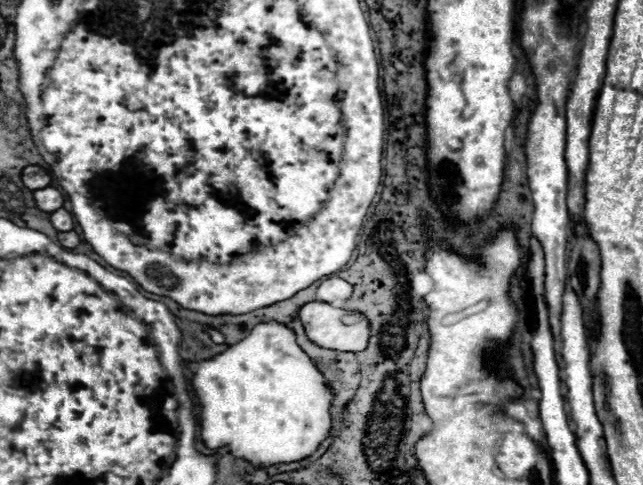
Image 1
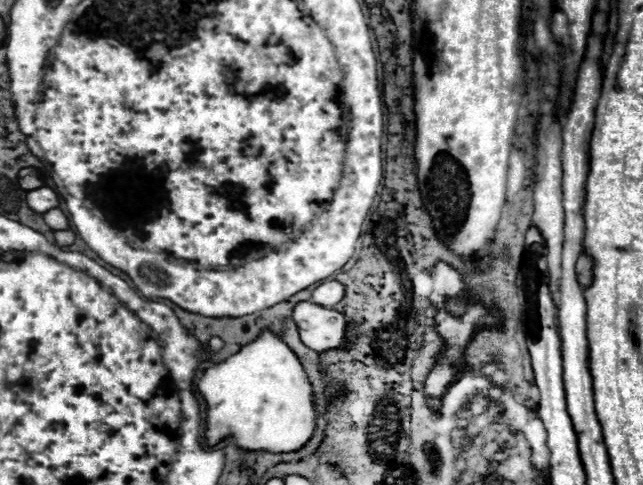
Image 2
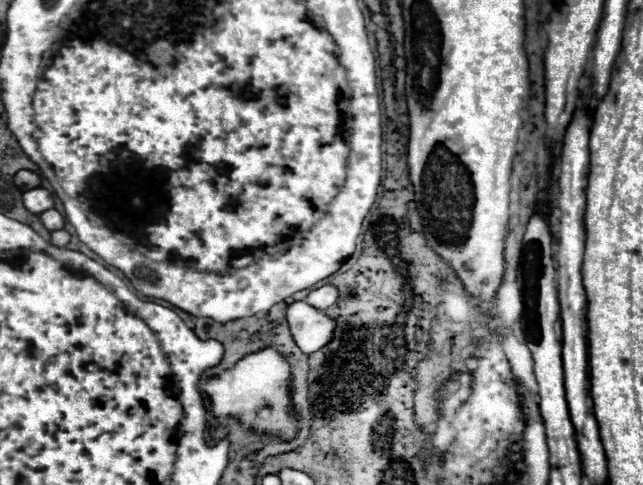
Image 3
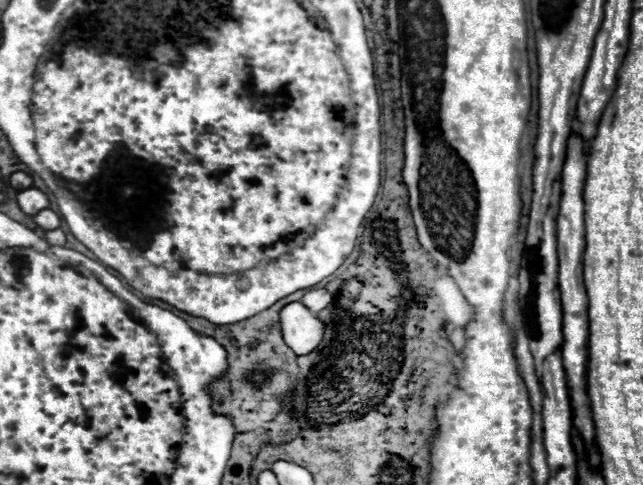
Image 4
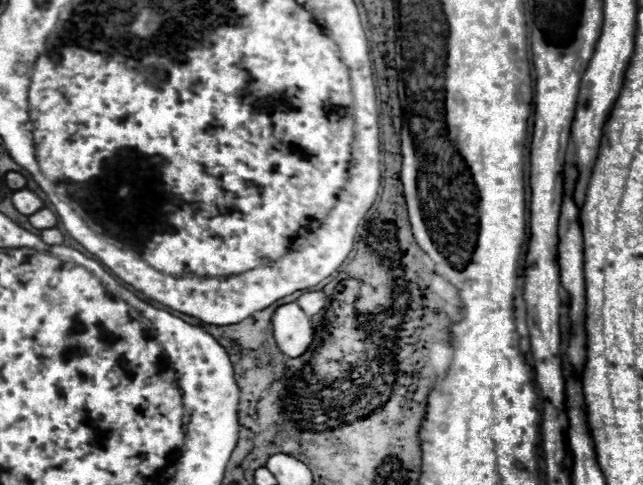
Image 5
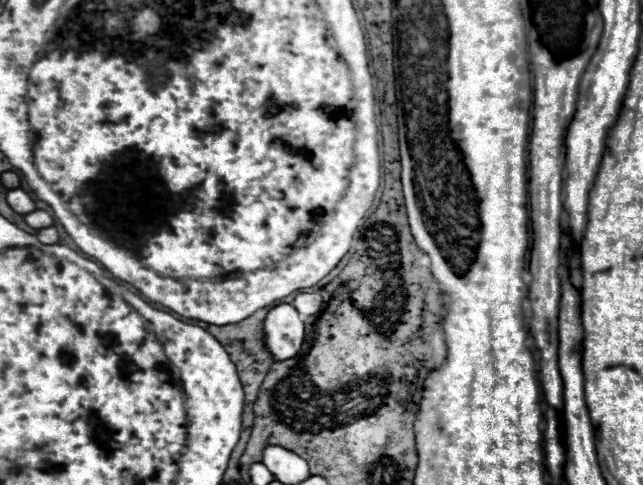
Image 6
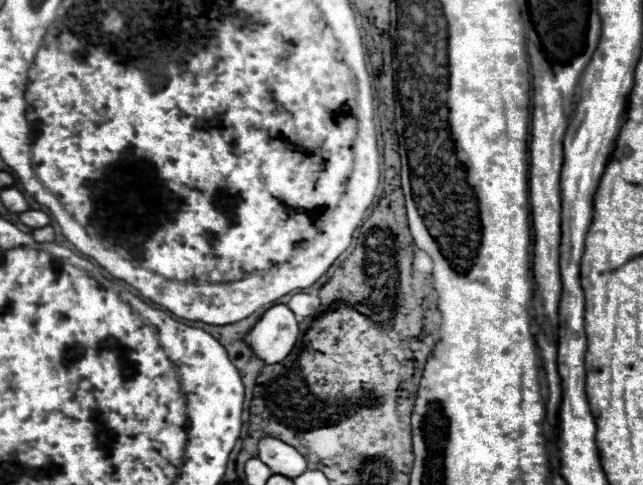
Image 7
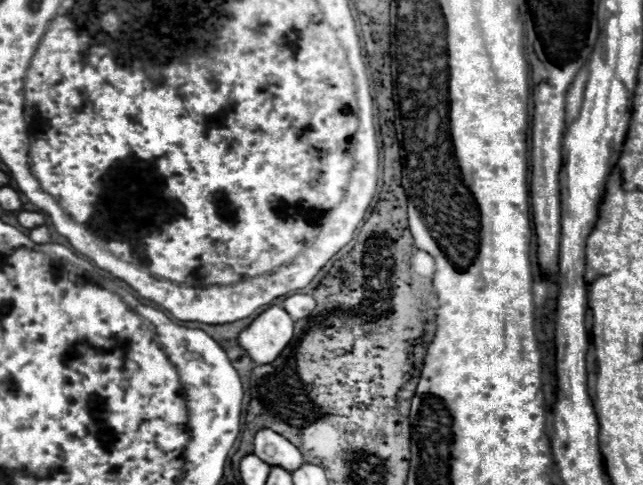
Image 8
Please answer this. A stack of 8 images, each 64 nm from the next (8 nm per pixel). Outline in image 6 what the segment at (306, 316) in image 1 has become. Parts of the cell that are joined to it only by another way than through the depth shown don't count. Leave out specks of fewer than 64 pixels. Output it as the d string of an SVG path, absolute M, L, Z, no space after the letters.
M292 304L274 306L262 324L264 344L276 362L294 358L304 342L304 322Z

